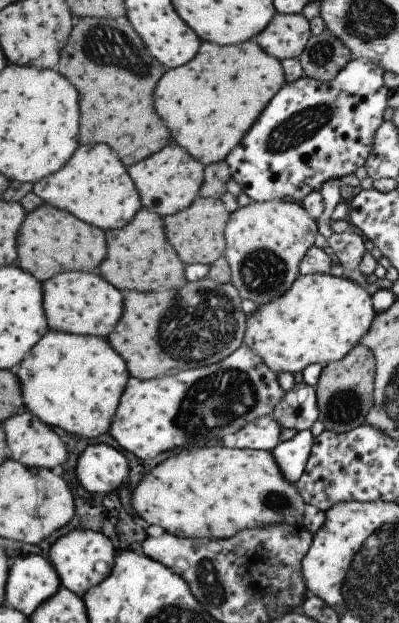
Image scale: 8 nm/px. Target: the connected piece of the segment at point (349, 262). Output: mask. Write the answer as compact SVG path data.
M354 229L341 233L332 233L326 239L327 246L337 258L337 262L345 270L355 270L358 268L361 256L365 252L364 237Z

